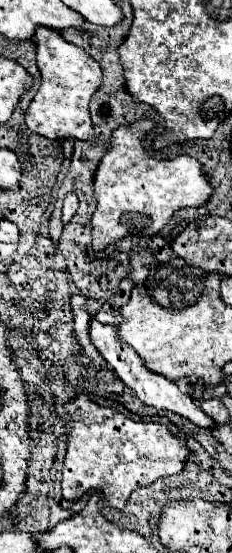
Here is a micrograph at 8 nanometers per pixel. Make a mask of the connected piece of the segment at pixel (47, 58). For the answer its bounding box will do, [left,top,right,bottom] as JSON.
[24,26,102,140]

